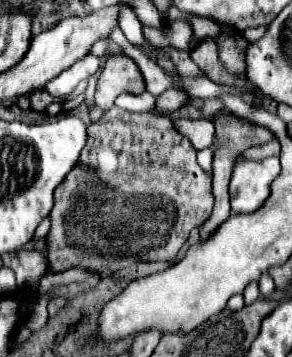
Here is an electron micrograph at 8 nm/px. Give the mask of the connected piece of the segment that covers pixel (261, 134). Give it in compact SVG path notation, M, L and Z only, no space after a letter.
M226 116L226 118L220 118L214 122L216 124L216 136L220 138L220 148L214 152L214 198L216 198L216 204L214 204L214 210L212 210L212 216L204 222L202 226L202 232L200 232L200 238L208 238L212 234L212 230L216 230L228 216L230 216L230 202L228 202L228 184L230 184L230 176L232 176L232 168L234 168L234 162L236 158L250 146L258 146L258 144L266 144L270 142L272 138L276 138L268 128L264 126L258 126L258 124L252 124L244 118L238 118L238 116Z

